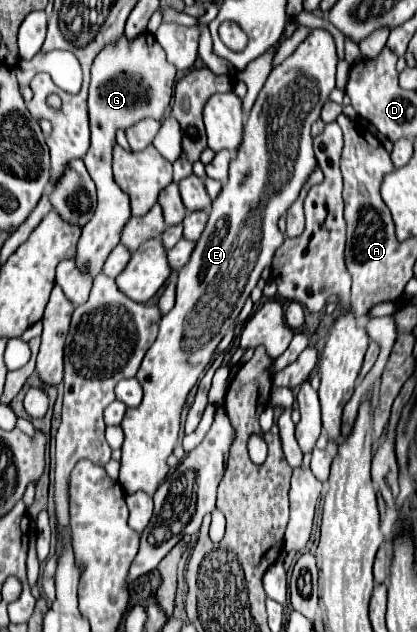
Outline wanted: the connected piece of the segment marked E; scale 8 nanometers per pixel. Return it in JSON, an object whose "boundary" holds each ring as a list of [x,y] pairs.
{"boundary":[[[312,30],[294,54],[270,72],[250,110],[244,124],[242,150],[230,162],[228,182],[212,202],[210,218],[202,238],[196,242],[194,256],[178,274],[176,304],[162,316],[158,338],[136,374],[144,388],[144,400],[138,408],[126,410],[120,424],[126,438],[118,482],[126,494],[144,490],[152,496],[166,480],[170,470],[166,460],[178,442],[180,414],[188,392],[212,362],[220,340],[236,322],[262,270],[272,264],[276,250],[284,242],[278,220],[318,168],[310,126],[320,118],[320,110],[334,90],[336,64],[332,34],[328,30]]]}

